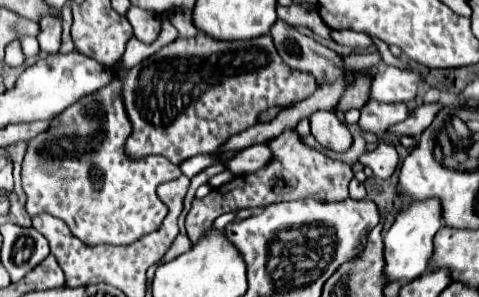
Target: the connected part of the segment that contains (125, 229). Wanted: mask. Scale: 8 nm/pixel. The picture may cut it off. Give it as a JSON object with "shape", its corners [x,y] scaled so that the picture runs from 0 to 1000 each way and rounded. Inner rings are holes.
{"shape":[[[242,219],[242,259],[225,293],[146,354],[138,374],[109,401],[100,441],[84,448],[63,475],[46,556],[46,630],[58,657],[58,724],[104,717],[129,737],[146,764],[146,778],[180,825],[271,825],[296,791],[330,778],[342,731],[351,724],[351,697],[330,670],[326,630],[342,609],[359,609],[380,589],[376,562],[355,549],[338,522],[305,522],[292,535],[276,535],[263,522],[259,481],[271,461],[276,421],[259,374],[251,293],[251,226]]]}

